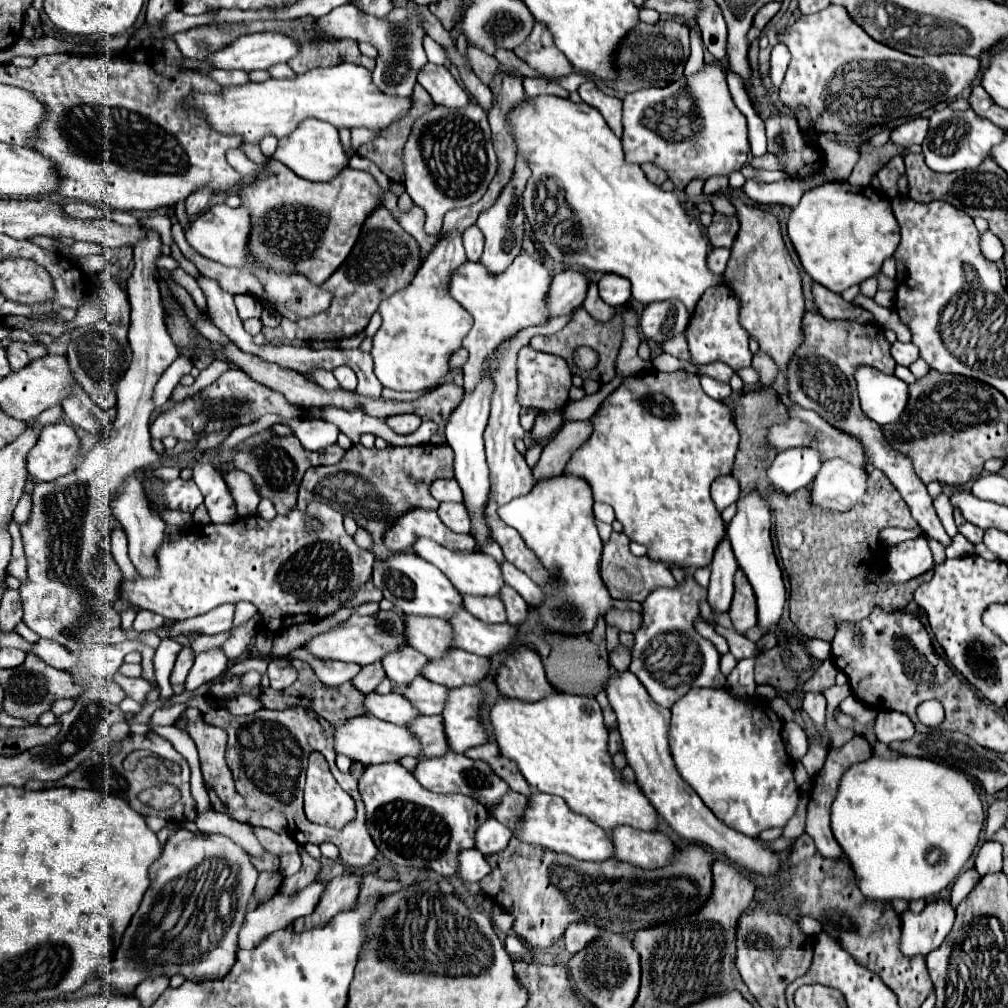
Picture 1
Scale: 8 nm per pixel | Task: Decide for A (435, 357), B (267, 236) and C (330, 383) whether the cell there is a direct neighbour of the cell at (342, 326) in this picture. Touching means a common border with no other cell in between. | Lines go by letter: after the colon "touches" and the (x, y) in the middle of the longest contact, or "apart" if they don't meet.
A: touches (402, 288)
B: touches (355, 243)
C: apart

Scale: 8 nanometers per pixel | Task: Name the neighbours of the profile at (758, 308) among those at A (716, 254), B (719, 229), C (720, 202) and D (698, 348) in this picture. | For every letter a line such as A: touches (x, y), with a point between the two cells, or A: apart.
A: touches (727, 262)
B: touches (737, 233)
C: touches (734, 206)
D: touches (740, 308)

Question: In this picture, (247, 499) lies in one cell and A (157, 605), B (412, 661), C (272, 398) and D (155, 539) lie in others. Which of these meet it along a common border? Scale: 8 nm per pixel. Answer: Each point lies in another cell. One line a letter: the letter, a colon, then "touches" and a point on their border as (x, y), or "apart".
A: touches (247, 515)
B: apart
C: apart
D: apart

